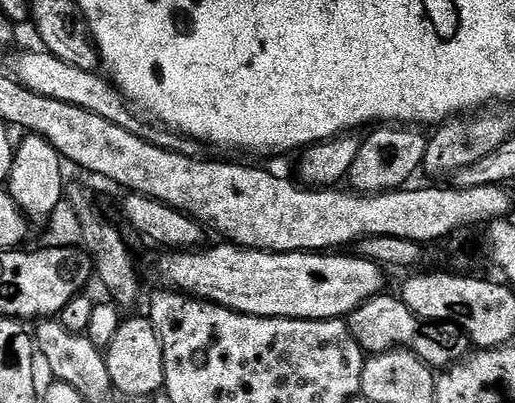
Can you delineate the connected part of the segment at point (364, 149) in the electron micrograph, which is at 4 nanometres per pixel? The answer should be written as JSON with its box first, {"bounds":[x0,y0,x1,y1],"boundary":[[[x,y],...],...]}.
{"bounds":[348,125,427,195],"boundary":[[[378,125],[373,128],[363,138],[360,145],[360,154],[357,155],[356,161],[352,164],[352,169],[348,176],[348,183],[355,192],[376,195],[379,191],[396,191],[407,186],[406,183],[414,174],[419,174],[424,153],[426,152],[427,132],[419,129],[414,125]]]}

